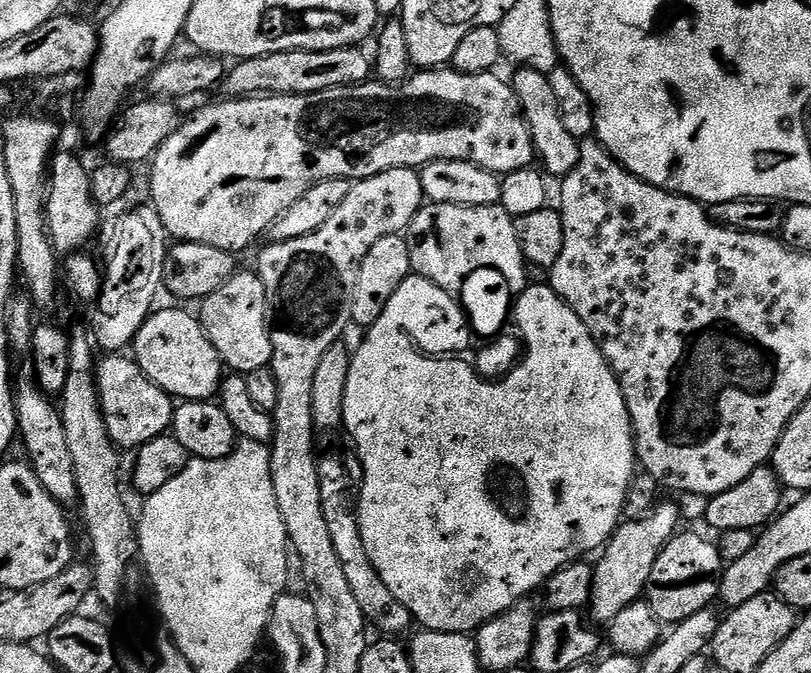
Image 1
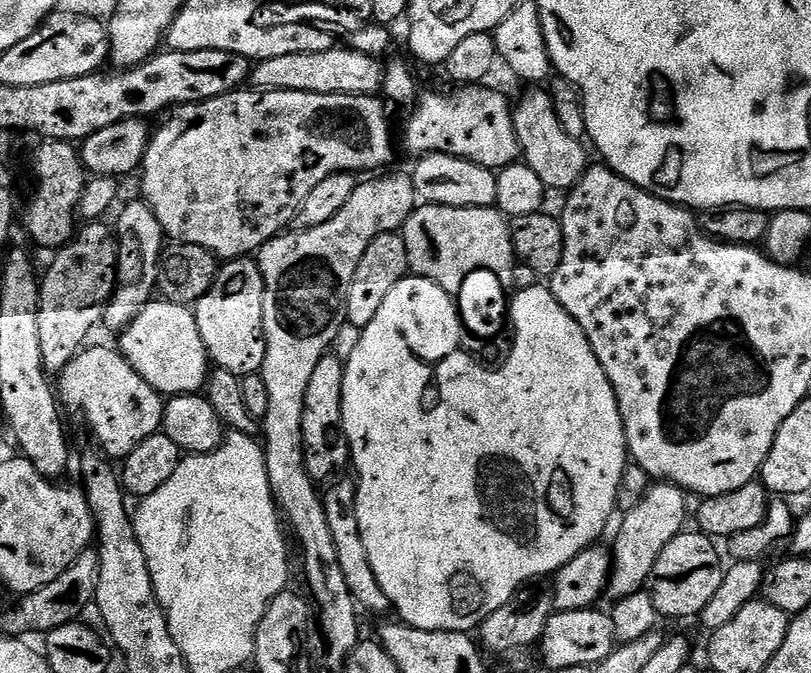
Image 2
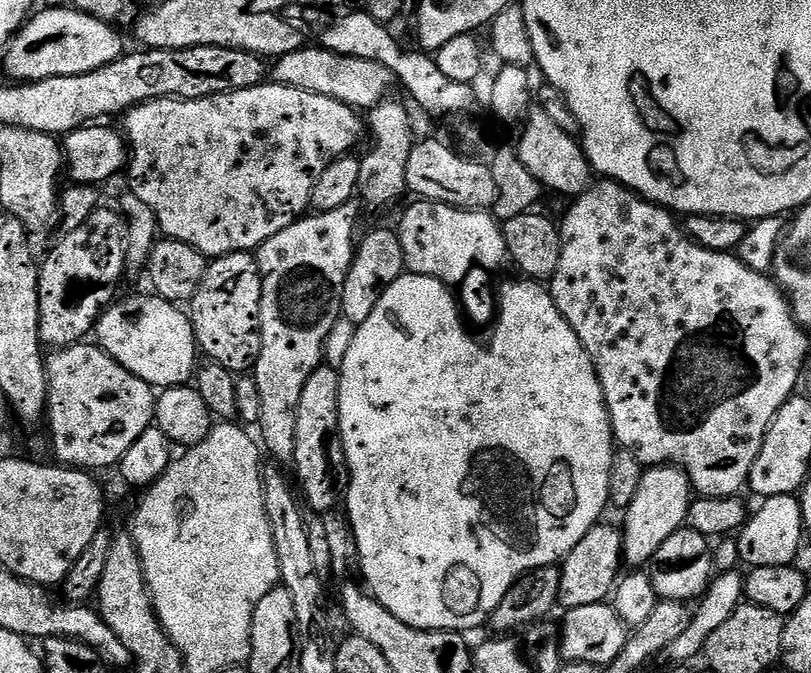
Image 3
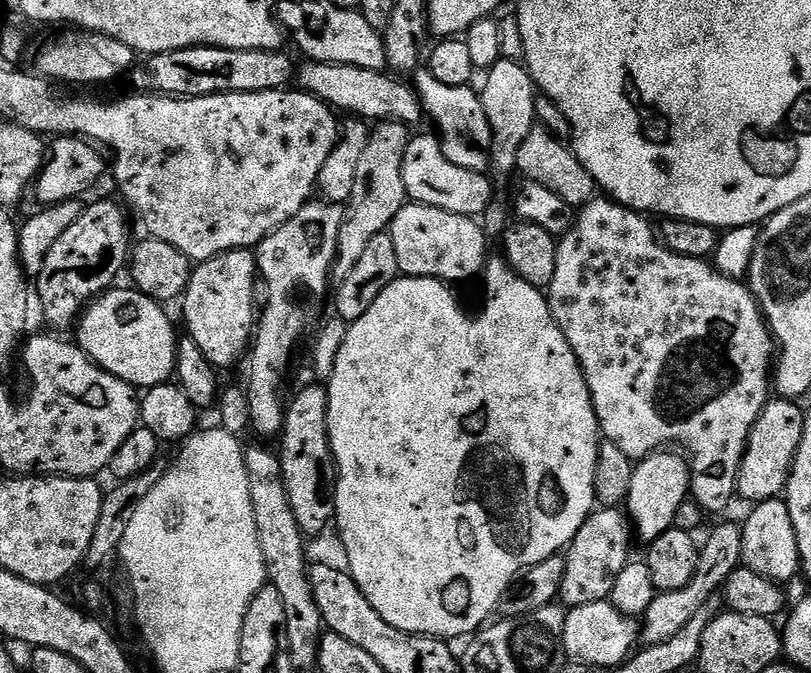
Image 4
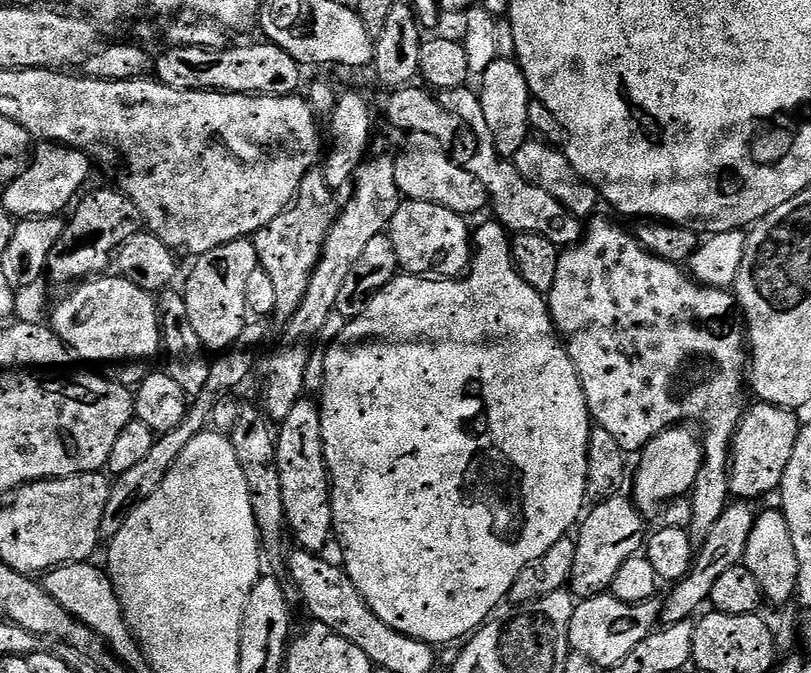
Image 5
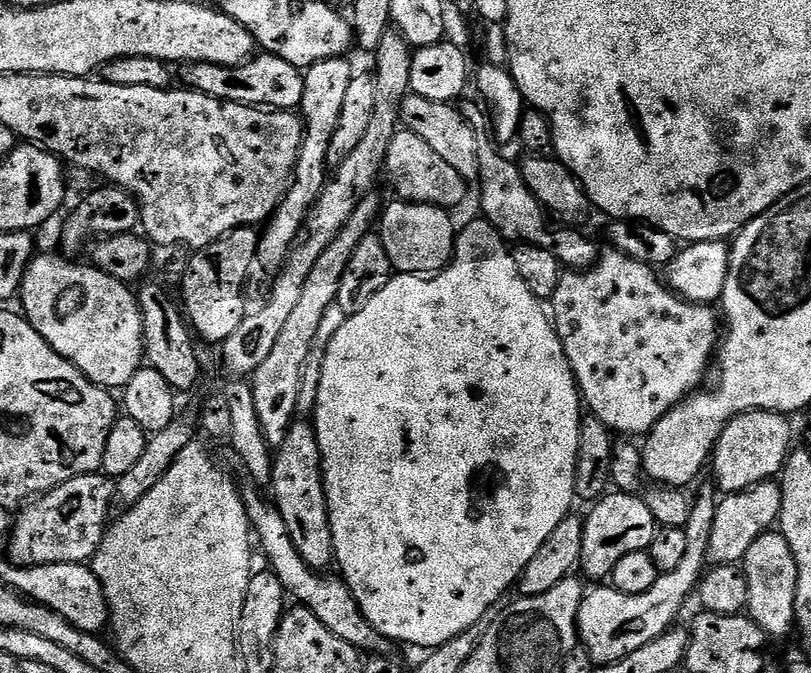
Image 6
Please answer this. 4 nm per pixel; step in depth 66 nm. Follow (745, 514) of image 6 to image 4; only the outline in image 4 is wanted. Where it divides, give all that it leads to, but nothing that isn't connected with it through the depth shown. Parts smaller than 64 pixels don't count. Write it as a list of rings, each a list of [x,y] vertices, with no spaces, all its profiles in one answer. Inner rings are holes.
[[[720,524],[708,536],[705,544],[700,548],[698,569],[695,571],[694,578],[686,587],[676,591],[657,593],[657,596],[644,612],[640,626],[639,639],[641,643],[648,647],[658,645],[662,642],[674,638],[685,628],[686,623],[690,622],[694,615],[702,606],[708,604],[709,600],[723,587],[730,574],[735,572],[741,565],[741,527],[734,524]]]

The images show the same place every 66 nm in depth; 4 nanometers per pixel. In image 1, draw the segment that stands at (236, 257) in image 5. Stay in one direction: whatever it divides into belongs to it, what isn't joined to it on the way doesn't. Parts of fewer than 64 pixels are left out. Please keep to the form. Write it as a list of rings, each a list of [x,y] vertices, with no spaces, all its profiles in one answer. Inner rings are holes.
[[[238,270],[214,294],[199,305],[198,319],[214,350],[233,373],[247,374],[262,370],[272,363],[272,332],[268,328],[266,286],[255,271]]]

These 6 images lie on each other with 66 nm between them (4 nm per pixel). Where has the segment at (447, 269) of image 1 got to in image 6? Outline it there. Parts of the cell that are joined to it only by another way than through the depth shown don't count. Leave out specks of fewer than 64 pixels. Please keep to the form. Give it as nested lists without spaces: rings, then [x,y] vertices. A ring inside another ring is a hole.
[[[395,202],[396,204],[392,204],[388,209],[384,212],[384,232],[382,231],[382,239],[384,245],[388,250],[388,256],[392,259],[392,267],[395,269],[397,273],[400,274],[439,274],[444,271],[445,268],[448,267],[449,264],[452,263],[454,259],[454,253],[456,250],[456,238],[458,235],[457,225],[452,225],[452,220],[447,211],[442,208],[436,207],[435,204],[414,204],[411,202]]]

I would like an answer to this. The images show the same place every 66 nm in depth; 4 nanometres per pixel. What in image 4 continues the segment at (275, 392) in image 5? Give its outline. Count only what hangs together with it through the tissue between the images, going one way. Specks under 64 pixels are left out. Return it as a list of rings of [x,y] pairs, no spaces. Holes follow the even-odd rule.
[[[381,120],[371,125],[366,150],[362,150],[362,159],[358,161],[354,194],[350,194],[344,208],[344,221],[338,234],[336,262],[332,265],[332,276],[337,281],[344,280],[346,274],[354,270],[358,258],[362,258],[362,250],[366,250],[367,244],[378,233],[388,232],[398,210],[409,203],[406,182],[402,182],[402,162],[409,139],[409,125],[399,124],[396,120]]]

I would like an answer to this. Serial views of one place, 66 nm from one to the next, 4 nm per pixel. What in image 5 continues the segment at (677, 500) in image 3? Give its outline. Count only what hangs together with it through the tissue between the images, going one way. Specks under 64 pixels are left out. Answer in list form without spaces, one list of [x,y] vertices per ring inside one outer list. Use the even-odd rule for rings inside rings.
[[[673,426],[658,434],[651,442],[645,444],[638,453],[640,465],[635,465],[636,481],[631,481],[630,496],[636,509],[645,517],[659,513],[661,509],[674,500],[687,497],[691,493],[698,478],[698,470],[702,470],[704,461],[704,445],[701,437],[691,432],[688,426]]]

